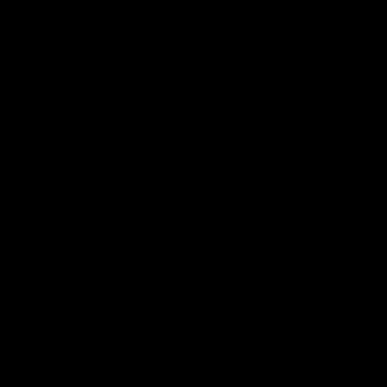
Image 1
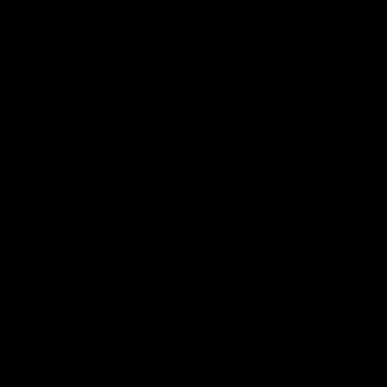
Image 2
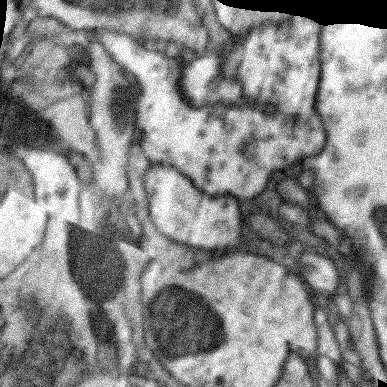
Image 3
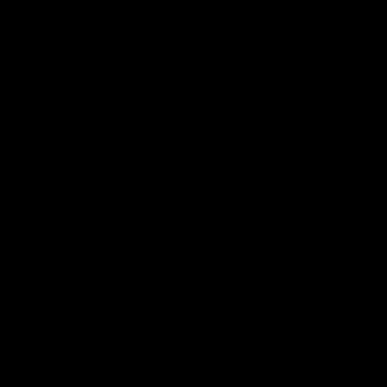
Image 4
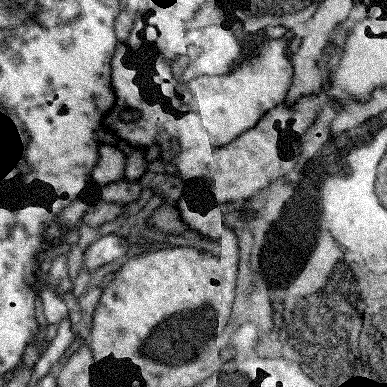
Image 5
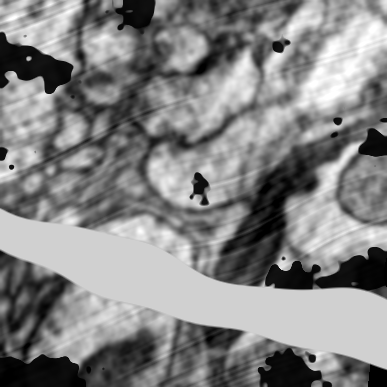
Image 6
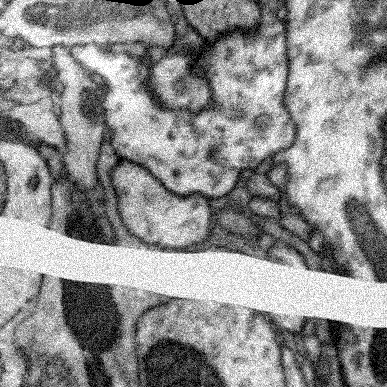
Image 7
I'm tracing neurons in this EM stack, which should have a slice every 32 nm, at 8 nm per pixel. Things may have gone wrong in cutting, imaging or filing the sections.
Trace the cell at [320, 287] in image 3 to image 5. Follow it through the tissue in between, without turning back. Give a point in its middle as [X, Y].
[108, 247]

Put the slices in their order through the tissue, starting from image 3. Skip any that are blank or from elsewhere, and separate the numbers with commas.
3, 7, 5, 6

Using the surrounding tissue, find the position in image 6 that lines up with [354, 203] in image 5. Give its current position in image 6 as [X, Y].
[317, 211]

